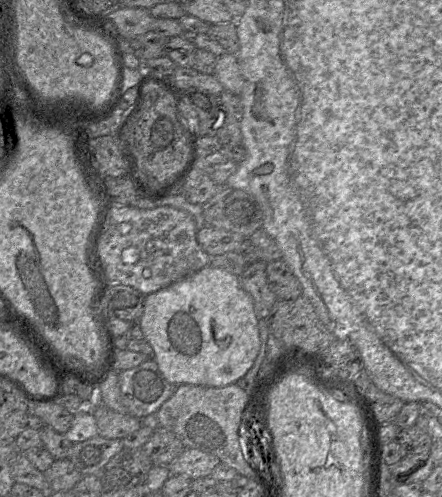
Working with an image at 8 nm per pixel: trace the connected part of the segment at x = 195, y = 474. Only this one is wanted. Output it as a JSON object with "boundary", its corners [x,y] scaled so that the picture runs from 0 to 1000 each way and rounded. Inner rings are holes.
{"boundary":[[[443,901],[416,907],[380,938],[387,956],[414,956],[430,964],[475,958],[498,932],[493,920]]]}

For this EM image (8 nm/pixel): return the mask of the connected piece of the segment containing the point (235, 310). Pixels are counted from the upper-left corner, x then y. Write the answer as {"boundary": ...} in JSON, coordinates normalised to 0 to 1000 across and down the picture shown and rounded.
{"boundary":[[[468,533],[328,594],[317,658],[348,704],[362,748],[391,775],[507,779],[534,771],[572,736],[588,706],[572,600],[545,577],[541,555],[498,537]]]}

